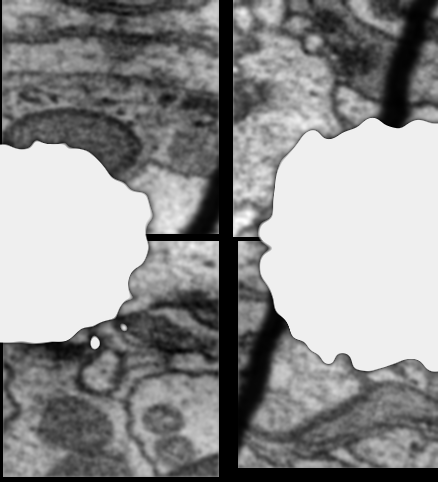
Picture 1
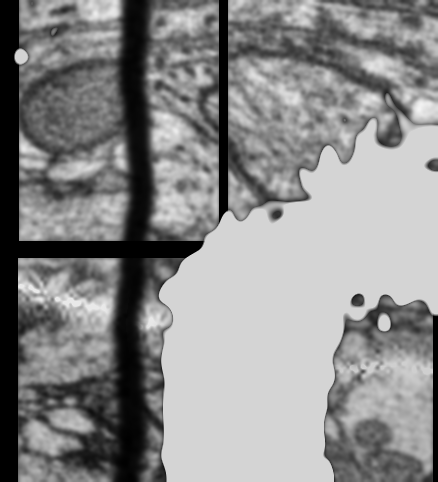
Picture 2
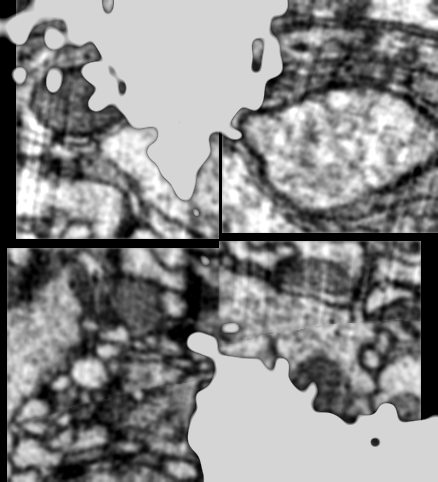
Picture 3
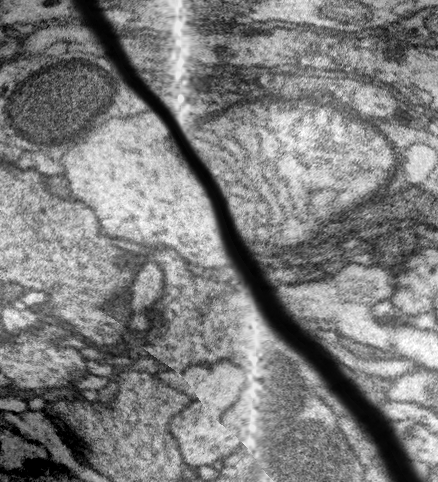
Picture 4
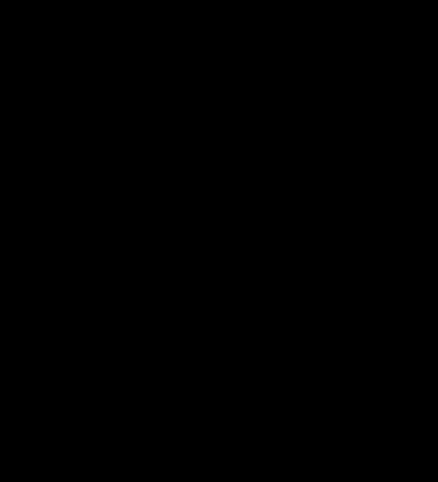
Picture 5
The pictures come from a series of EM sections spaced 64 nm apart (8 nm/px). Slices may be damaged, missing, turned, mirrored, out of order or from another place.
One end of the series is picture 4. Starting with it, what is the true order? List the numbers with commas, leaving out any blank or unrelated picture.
4, 2, 3, 1

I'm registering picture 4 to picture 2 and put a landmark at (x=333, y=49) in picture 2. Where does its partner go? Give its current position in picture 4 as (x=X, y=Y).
(x=335, y=88)

